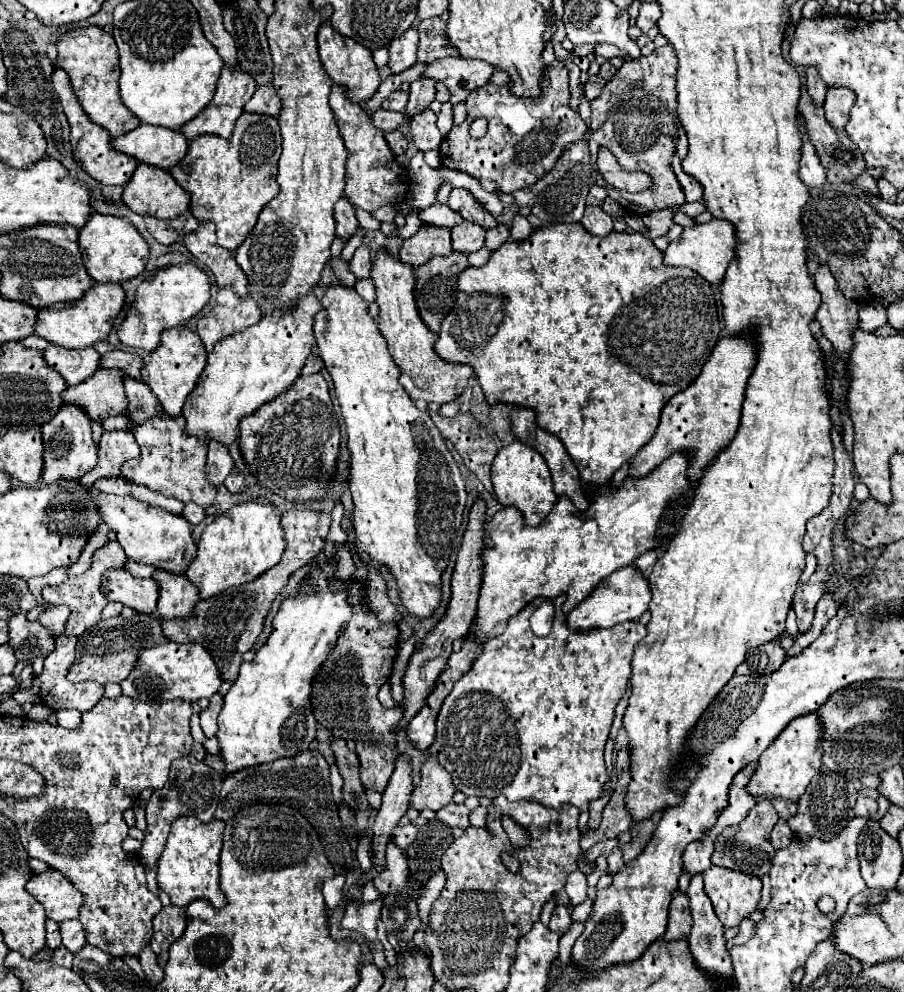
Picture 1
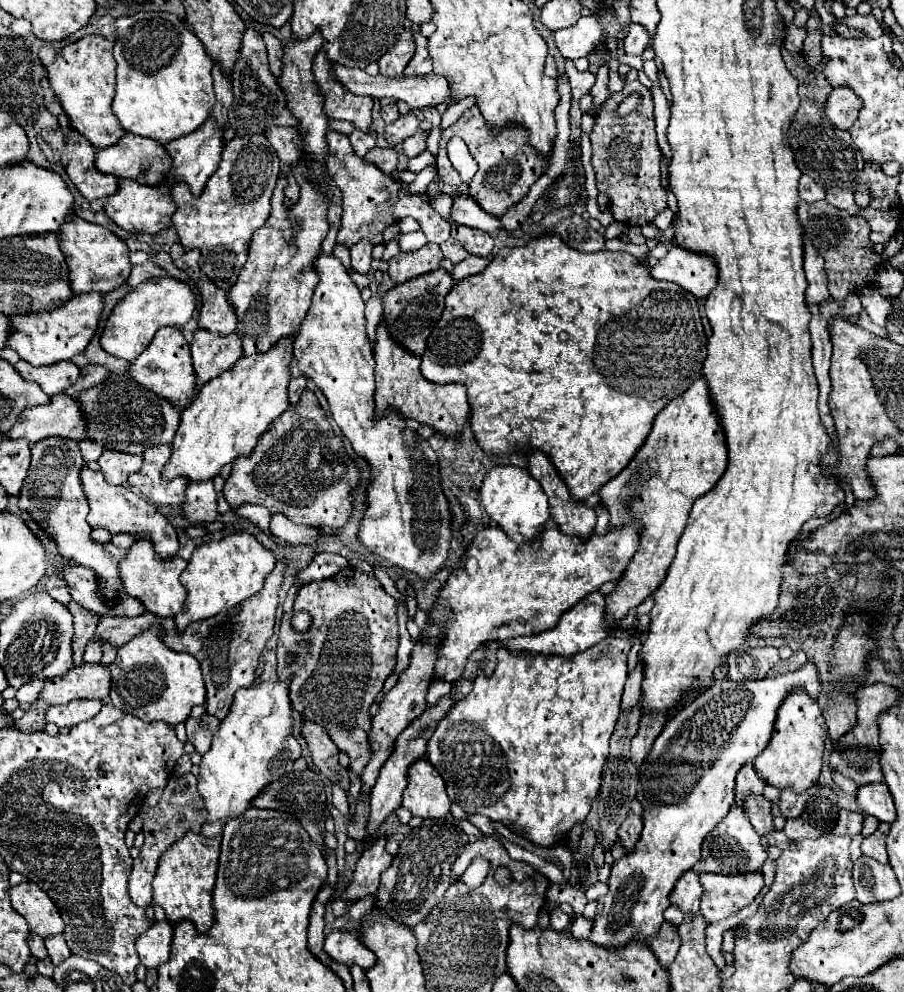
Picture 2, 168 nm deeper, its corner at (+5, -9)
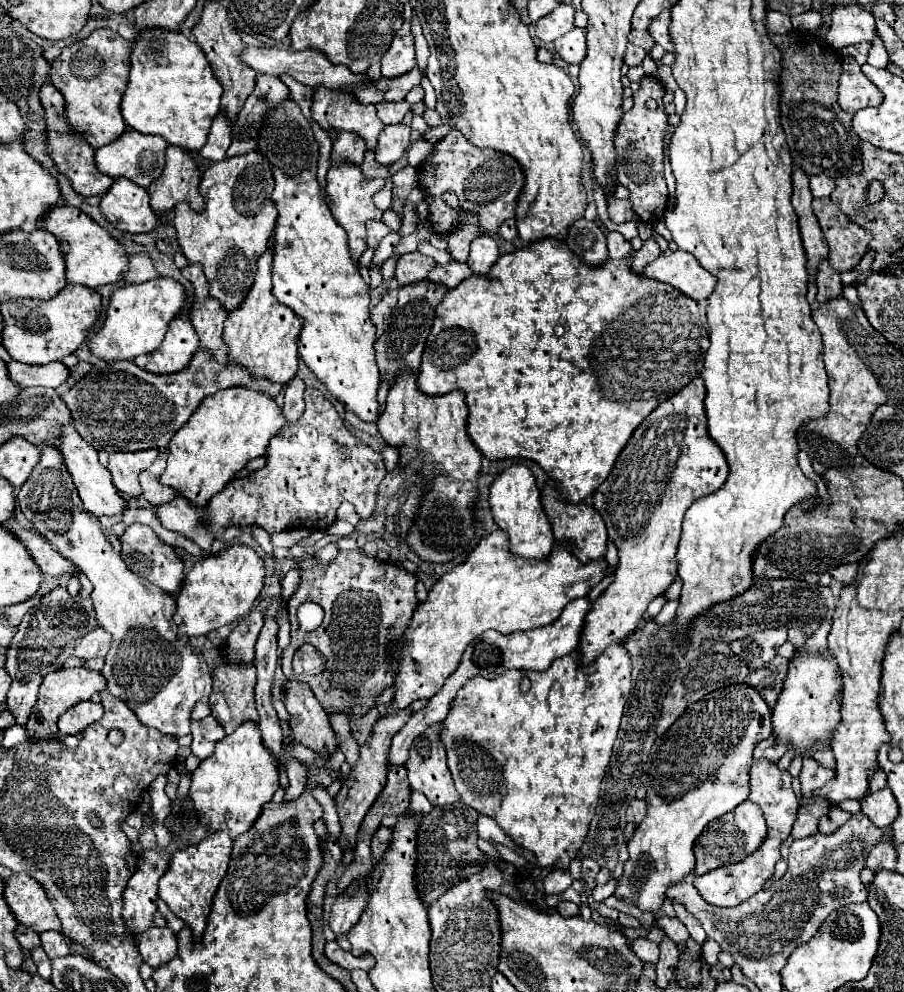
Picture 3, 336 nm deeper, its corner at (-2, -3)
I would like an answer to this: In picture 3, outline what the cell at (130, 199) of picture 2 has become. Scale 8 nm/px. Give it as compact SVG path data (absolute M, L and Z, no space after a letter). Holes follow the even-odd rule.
M114 179L100 201L102 215L120 231L144 233L162 223L162 217L150 207L150 195L130 179Z

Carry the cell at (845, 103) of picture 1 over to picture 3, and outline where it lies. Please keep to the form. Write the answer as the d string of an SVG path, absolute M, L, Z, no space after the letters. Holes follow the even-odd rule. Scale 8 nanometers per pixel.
M844 59L842 77L838 83L838 103L840 107L854 115L858 109L876 107L882 101L878 87L860 71L860 65L852 59Z

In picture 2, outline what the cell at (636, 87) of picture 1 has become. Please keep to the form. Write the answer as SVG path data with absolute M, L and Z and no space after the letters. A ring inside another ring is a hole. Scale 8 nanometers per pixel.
M633 81L633 83L625 83L621 93L611 95L611 99L605 101L603 109L595 117L595 125L593 125L593 131L591 131L591 145L593 145L593 167L595 167L595 173L597 173L597 187L599 187L601 193L605 193L611 199L611 211L613 211L615 221L621 221L629 227L641 227L645 223L651 223L655 219L655 215L661 213L667 207L667 193L661 187L661 177L659 177L661 155L659 155L657 137L655 137L655 117L653 117L651 91L647 87L643 87L639 81ZM633 93L641 95L639 109L631 111L625 117L617 117L619 103Z

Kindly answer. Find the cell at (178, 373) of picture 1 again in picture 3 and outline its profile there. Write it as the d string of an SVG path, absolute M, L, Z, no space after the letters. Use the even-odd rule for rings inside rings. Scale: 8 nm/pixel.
M176 317L170 321L168 331L160 347L148 355L140 355L134 359L134 363L150 373L168 375L178 373L188 367L194 353L200 349L198 335L188 319Z

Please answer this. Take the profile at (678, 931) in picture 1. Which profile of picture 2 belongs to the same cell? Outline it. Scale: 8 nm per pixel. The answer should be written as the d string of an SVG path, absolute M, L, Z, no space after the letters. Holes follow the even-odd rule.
M665 923L655 937L645 939L645 945L655 953L661 967L669 967L679 949L679 933L673 925Z

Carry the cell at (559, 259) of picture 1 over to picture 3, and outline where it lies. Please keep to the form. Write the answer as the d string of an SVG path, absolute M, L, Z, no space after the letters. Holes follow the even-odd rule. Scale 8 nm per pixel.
M556 237L540 239L528 247L516 249L514 253L504 253L498 257L498 261L490 269L488 275L470 275L464 279L456 289L452 289L442 305L436 309L434 325L426 341L426 349L422 355L420 375L418 375L418 387L420 391L428 395L448 393L454 389L460 389L466 393L466 403L470 409L468 415L468 435L472 437L474 445L480 449L480 453L490 459L508 459L508 457L520 457L520 459L532 459L536 461L548 477L558 485L558 489L564 493L564 497L570 503L584 501L590 497L600 483L606 481L610 475L610 469L614 467L618 455L626 447L628 439L636 431L636 427L666 399L676 395L684 385L688 385L692 379L700 377L700 371L704 367L704 355L710 345L708 331L700 319L698 303L682 295L682 291L674 289L672 285L660 283L656 279L648 279L644 275L638 275L632 271L632 257L622 259L606 259L606 263L594 267L586 265L574 255L564 241Z

